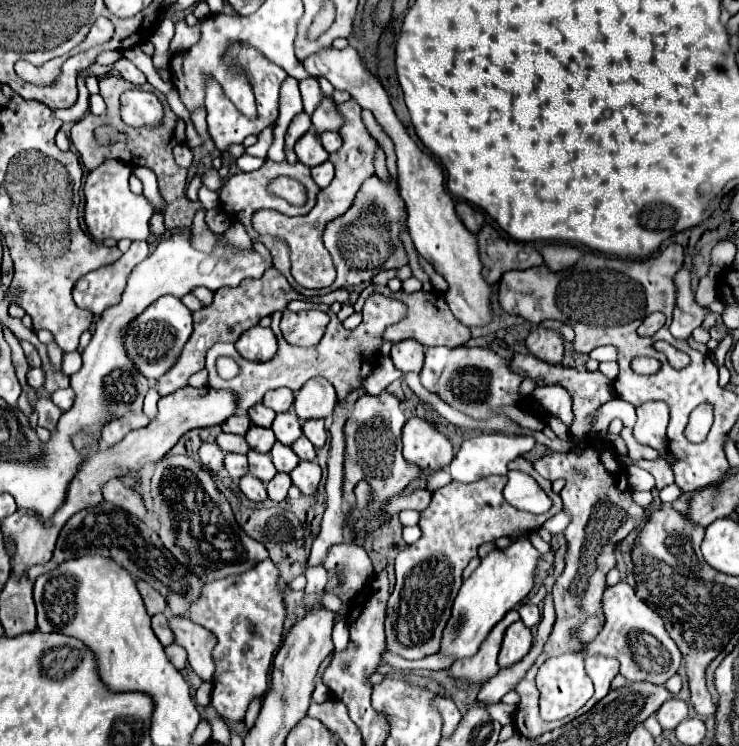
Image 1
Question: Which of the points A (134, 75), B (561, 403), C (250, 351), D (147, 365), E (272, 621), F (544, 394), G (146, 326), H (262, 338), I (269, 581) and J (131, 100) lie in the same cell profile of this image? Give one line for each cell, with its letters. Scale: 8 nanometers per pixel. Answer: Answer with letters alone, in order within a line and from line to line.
A
B F
C H
D G
E I
J

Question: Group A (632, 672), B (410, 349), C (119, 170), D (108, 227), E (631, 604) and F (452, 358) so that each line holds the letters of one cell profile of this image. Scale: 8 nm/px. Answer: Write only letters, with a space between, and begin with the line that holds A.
A E
B
C D
F

